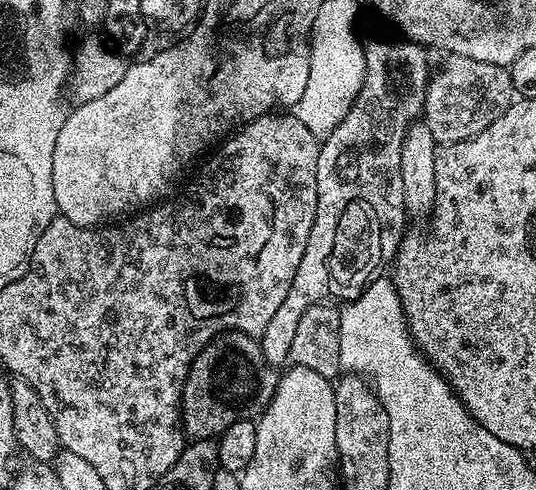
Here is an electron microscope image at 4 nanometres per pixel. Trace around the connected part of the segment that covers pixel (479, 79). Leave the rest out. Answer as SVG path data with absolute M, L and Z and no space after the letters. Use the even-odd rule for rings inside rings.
M449 55L442 68L429 80L425 87L424 112L422 121L426 123L437 145L460 143L488 128L494 120L504 115L512 105L516 91L513 88L511 71L504 66L488 64L486 61L473 60L470 57Z

